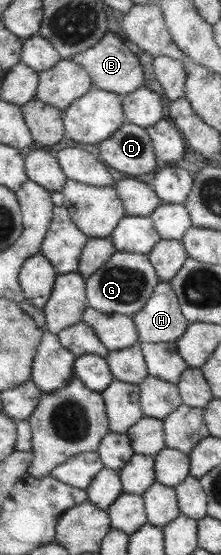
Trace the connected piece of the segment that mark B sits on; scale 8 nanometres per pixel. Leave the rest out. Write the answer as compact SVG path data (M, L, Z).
M109 31L93 48L77 53L74 57L70 57L70 59L86 68L90 77L93 77L95 87L117 93L123 97L142 88L144 81L146 81L142 63L126 47L124 40L120 39L119 36L116 37L114 32Z

